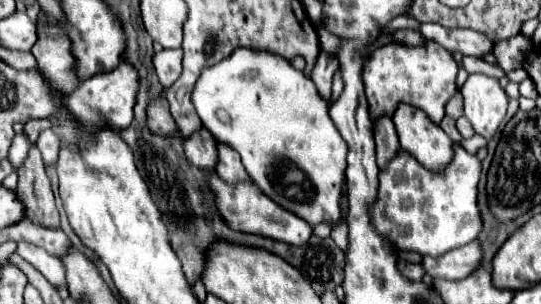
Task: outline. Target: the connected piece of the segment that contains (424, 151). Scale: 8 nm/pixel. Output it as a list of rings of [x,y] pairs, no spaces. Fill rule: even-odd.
[[[399,103],[399,109],[393,113],[393,123],[399,133],[401,147],[427,169],[441,171],[451,161],[451,139],[439,125],[429,121],[421,109]]]

